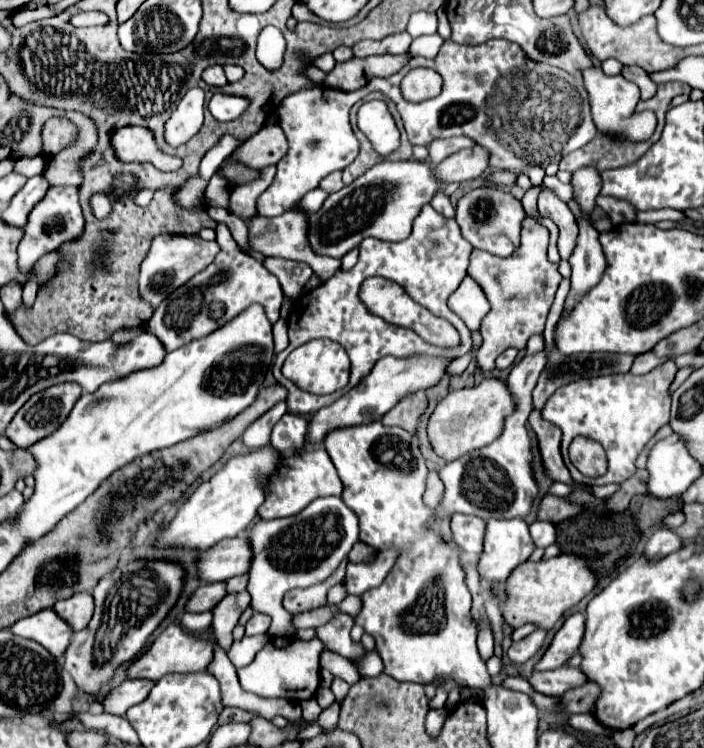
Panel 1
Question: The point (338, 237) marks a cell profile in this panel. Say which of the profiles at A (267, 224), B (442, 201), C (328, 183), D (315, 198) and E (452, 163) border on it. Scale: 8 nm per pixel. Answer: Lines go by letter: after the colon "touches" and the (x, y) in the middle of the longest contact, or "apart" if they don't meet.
A: touches (311, 245)
B: touches (434, 196)
C: touches (337, 191)
D: touches (320, 206)
E: touches (437, 175)

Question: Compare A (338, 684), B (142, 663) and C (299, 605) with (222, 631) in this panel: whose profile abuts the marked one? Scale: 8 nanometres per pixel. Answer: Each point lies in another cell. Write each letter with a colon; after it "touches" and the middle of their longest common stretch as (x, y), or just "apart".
A: apart
B: touches (214, 634)
C: apart

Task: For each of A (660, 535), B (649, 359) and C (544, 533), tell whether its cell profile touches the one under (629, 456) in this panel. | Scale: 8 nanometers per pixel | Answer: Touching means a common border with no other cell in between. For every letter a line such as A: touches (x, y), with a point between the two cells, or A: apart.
A: apart
B: touches (649, 371)
C: apart

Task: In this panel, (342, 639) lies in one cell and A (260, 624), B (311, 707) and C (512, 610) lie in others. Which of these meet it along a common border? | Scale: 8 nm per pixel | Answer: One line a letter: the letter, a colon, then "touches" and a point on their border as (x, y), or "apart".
A: apart
B: apart
C: apart

